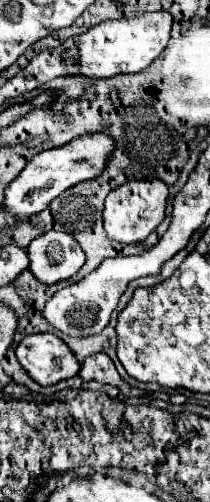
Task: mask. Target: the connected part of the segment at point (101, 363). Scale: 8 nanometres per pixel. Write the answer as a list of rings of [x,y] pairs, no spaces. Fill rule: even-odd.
[[[104,353],[84,359],[82,369],[80,369],[80,377],[84,381],[100,381],[100,383],[114,385],[114,387],[122,389],[124,395],[130,393],[130,385],[126,381],[122,381],[122,377],[118,375],[112,359],[108,359],[108,355],[104,355]]]

